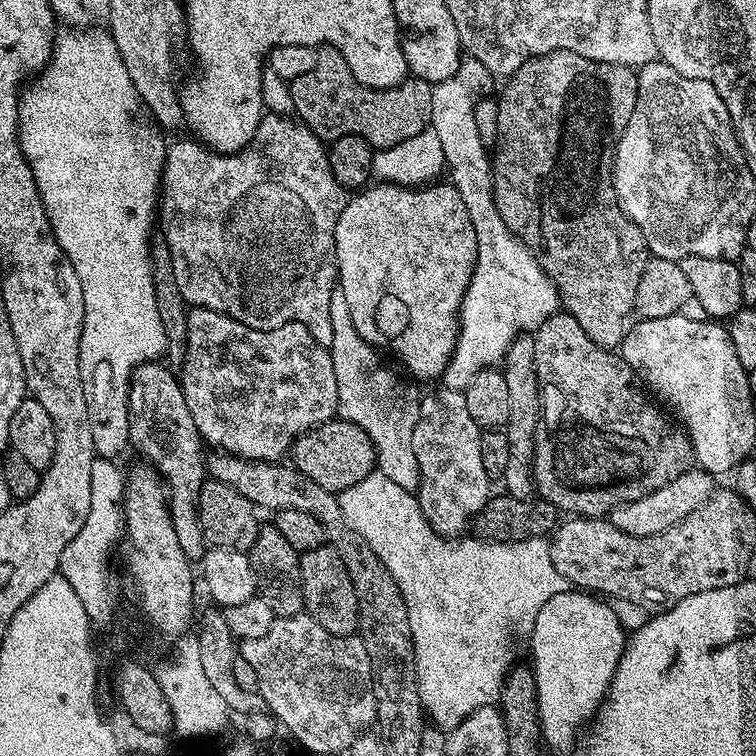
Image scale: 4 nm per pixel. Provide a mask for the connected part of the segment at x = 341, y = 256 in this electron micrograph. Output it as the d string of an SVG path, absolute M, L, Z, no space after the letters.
M380 182L375 185L377 188L365 187L353 195L356 196L353 200L351 197L345 203L334 230L338 291L346 294L346 306L350 306L350 318L354 322L354 330L358 330L358 334L362 334L362 338L366 338L366 342L370 342L373 348L377 350L384 350L384 347L389 344L392 347L393 354L413 372L411 375L417 381L432 380L435 376L436 379L443 377L448 359L451 358L453 350L456 349L456 334L460 326L460 307L464 301L466 290L470 286L470 278L474 274L476 251L478 250L474 226L470 222L470 214L466 214L466 205L462 202L458 190L450 182L440 183L432 182L427 186L402 188L398 184Z

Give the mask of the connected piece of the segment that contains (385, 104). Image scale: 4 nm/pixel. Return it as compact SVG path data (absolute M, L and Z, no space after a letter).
M316 48L318 62L314 70L302 74L302 78L290 81L292 112L308 129L325 142L343 136L361 136L374 150L398 146L432 123L433 85L425 80L405 79L396 88L368 88L350 70L346 58L337 48Z

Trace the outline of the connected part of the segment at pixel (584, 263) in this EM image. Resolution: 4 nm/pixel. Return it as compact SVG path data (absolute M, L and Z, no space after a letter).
M554 50L550 54L542 54L522 62L522 66L518 66L518 70L514 70L511 76L503 81L504 89L498 93L497 138L494 155L491 157L494 206L498 206L502 222L506 222L509 230L531 250L544 273L551 278L552 284L560 293L563 311L574 317L578 326L586 330L586 334L595 344L613 350L623 345L626 329L630 324L628 315L631 317L634 312L634 294L638 294L638 282L642 279L642 270L646 270L650 259L643 234L638 230L638 226L634 226L631 218L620 209L612 181L612 159L616 153L616 144L622 138L622 130L626 130L626 122L630 122L630 114L634 110L638 90L636 73L637 69L610 62L594 62L570 50Z

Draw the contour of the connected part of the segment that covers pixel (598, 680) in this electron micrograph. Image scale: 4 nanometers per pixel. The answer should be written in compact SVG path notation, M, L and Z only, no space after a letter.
M569 590L562 594L554 594L554 598L550 598L550 602L546 602L546 606L542 606L536 610L536 620L532 623L530 635L532 635L532 660L530 659L530 667L536 679L536 705L538 706L538 718L540 719L540 731L543 743L547 747L549 744L552 748L569 747L568 749L571 749L578 740L578 732L576 736L576 724L581 724L581 726L587 725L592 717L596 715L596 712L600 708L600 703L604 701L604 695L607 694L610 682L614 678L614 670L624 653L626 633L623 626L618 622L618 614L614 614L611 603L605 602L599 595L589 594L584 590Z

